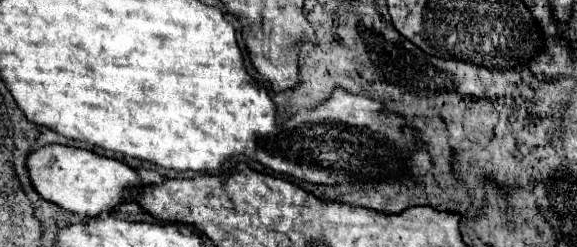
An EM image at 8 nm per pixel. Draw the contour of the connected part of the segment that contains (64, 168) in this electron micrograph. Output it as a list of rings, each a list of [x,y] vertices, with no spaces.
[[[62,144],[32,150],[26,158],[26,168],[34,190],[44,200],[82,216],[98,216],[102,212],[110,212],[126,198],[130,188],[142,186],[138,174],[130,166],[114,158],[98,156],[84,148],[72,148]]]

